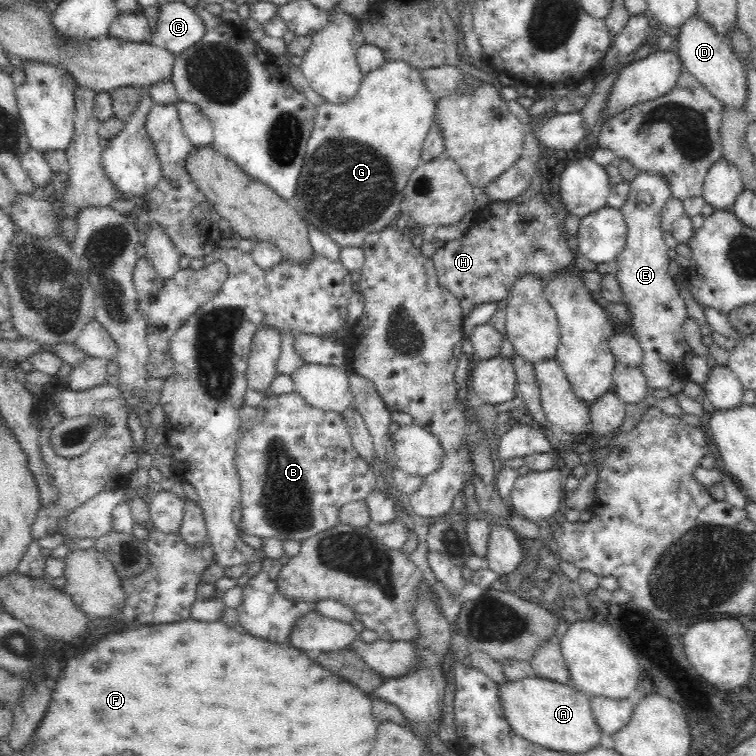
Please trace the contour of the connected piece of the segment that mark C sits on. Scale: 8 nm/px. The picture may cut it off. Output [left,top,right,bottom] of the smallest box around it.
[150,2,204,53]

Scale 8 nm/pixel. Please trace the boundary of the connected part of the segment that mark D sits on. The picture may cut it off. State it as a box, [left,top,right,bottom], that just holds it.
[675,11,747,108]

